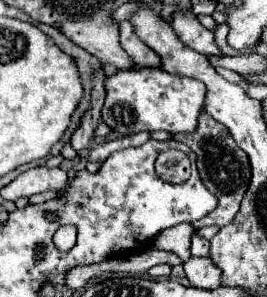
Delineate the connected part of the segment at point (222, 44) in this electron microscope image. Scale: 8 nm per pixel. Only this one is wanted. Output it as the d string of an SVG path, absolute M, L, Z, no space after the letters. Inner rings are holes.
M220 25L220 27L214 31L214 35L216 35L216 45L220 47L220 51L222 51L224 55L234 55L234 51L228 49L228 45L226 45L226 31L228 31L226 25Z

